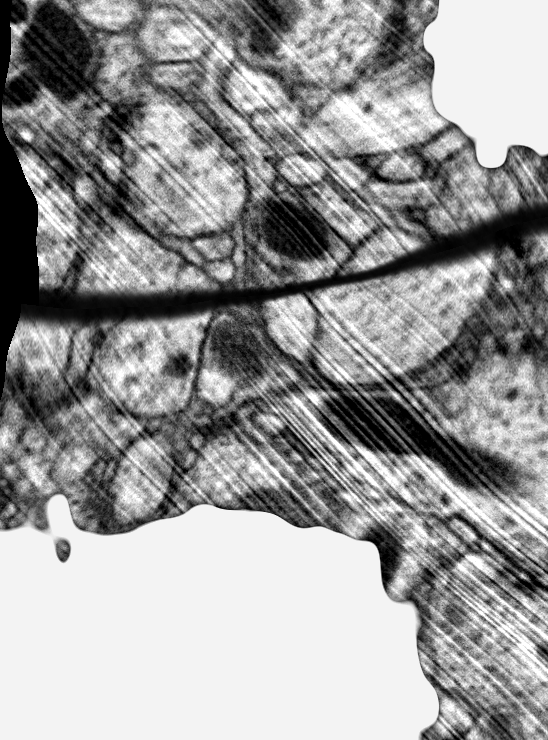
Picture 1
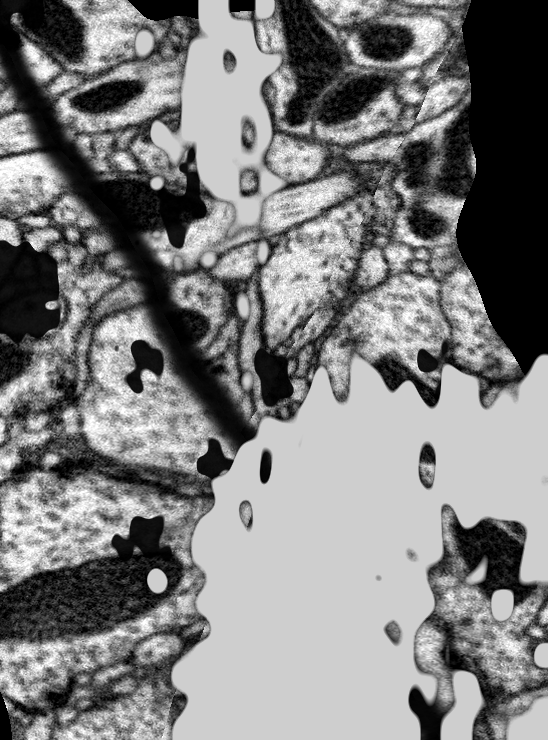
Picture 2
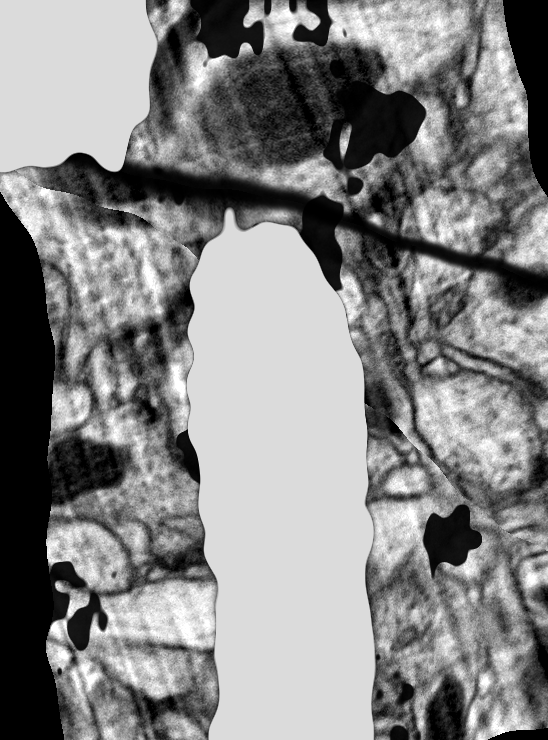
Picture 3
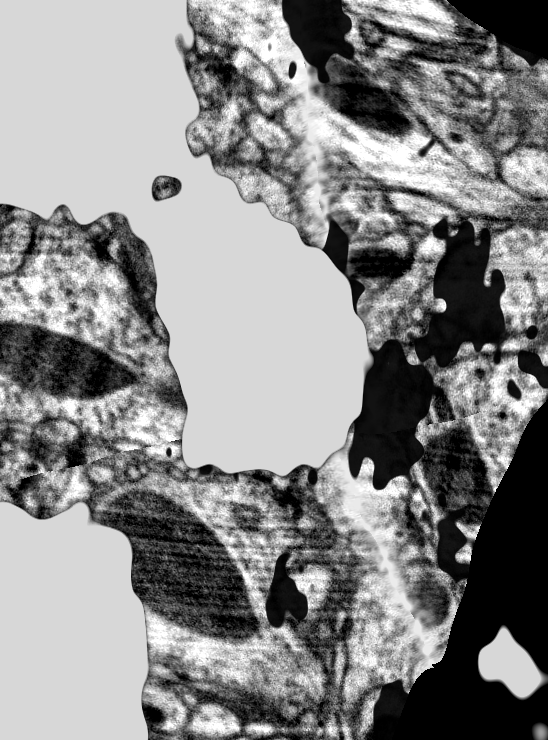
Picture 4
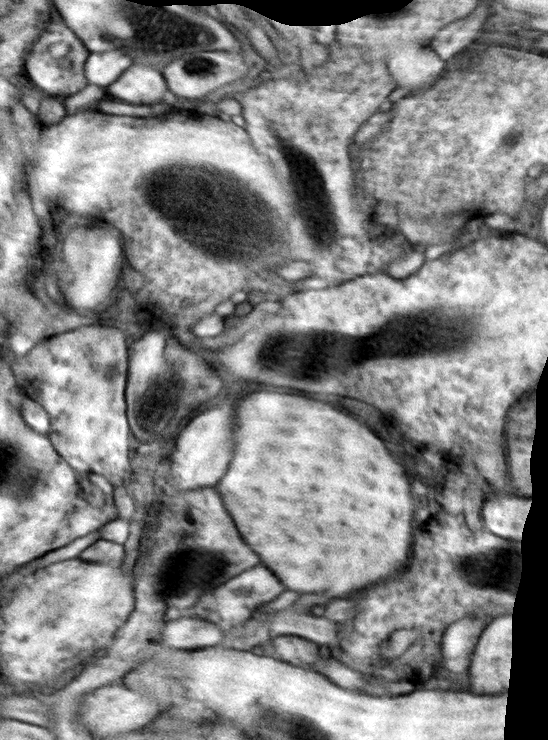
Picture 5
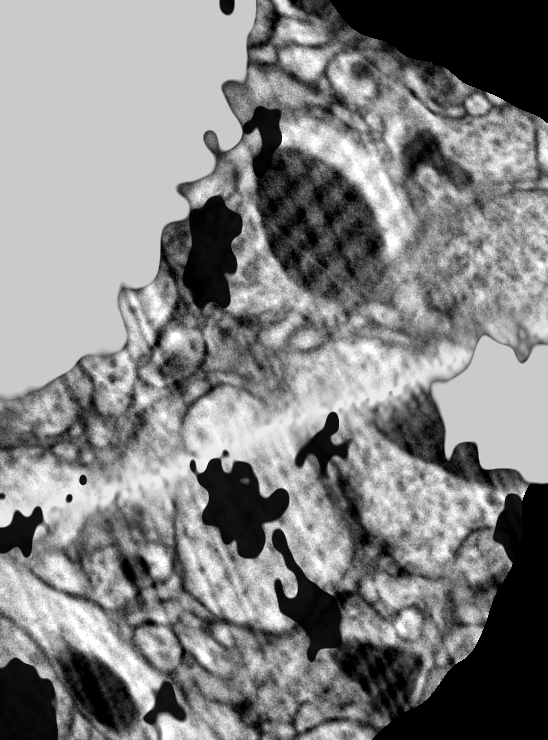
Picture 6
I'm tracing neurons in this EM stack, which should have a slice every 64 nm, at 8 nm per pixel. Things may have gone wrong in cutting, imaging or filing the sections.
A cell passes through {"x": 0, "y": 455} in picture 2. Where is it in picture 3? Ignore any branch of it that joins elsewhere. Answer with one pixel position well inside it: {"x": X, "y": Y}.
{"x": 104, "y": 373}

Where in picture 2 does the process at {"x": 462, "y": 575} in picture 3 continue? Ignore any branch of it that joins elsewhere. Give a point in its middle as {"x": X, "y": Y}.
{"x": 286, "y": 160}

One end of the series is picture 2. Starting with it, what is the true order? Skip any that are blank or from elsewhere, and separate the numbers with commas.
2, 6, 4, 3, 5, 1

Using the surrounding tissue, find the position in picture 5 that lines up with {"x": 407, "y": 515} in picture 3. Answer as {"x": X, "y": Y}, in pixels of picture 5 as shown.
{"x": 190, "y": 666}

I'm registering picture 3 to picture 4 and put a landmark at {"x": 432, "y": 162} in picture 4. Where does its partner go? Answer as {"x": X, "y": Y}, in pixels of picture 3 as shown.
{"x": 405, "y": 537}

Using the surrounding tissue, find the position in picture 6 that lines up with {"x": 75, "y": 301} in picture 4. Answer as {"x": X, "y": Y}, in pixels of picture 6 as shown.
{"x": 414, "y": 498}

